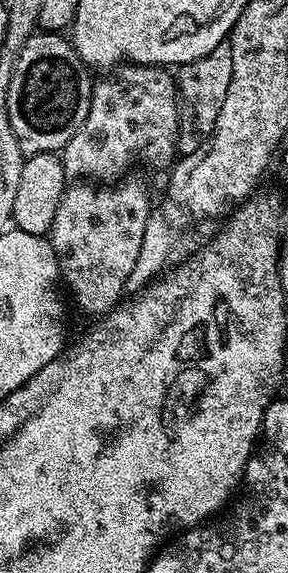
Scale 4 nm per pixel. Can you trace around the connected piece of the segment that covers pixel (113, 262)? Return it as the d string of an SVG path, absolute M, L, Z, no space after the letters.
M127 178L119 179L117 182L107 183L105 186L99 186L94 182L74 182L67 187L65 194L60 198L60 206L56 206L56 218L52 222L48 233L50 244L54 247L54 253L58 259L58 270L60 280L63 285L70 287L70 292L74 295L74 300L93 318L101 318L115 308L123 299L126 292L125 282L128 281L128 274L132 273L132 268L136 263L136 258L139 257L140 244L144 237L144 230L152 213L150 207L150 196L146 193L146 188L138 180L126 180Z

